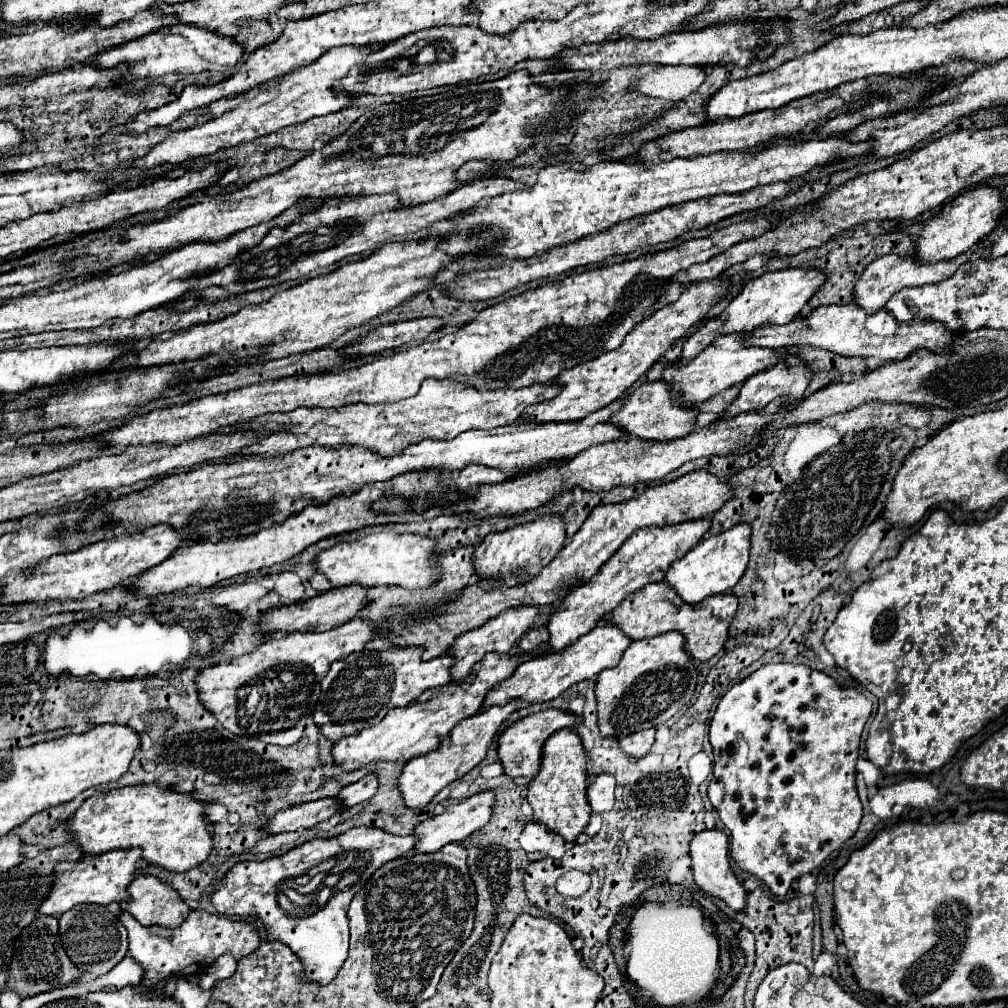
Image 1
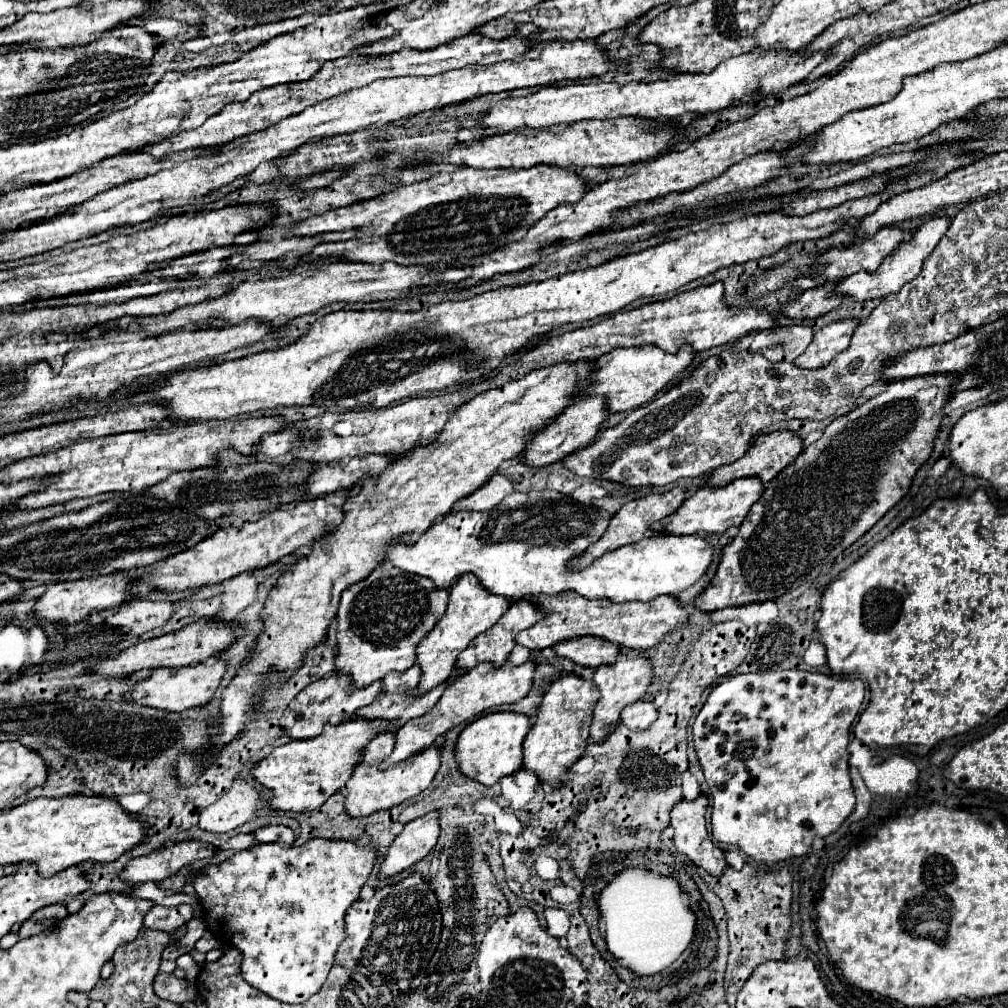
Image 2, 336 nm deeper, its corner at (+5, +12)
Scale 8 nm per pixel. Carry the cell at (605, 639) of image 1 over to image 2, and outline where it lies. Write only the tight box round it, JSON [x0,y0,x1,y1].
[383,661,537,763]

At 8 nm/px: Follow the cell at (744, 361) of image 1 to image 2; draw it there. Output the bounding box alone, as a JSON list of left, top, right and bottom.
[581,345,695,413]

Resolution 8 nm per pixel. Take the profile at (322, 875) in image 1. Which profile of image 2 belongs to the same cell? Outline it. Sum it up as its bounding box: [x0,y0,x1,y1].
[193,837,377,1003]

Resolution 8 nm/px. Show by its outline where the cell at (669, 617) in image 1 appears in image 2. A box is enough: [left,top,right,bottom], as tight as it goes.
[515,591,689,651]

